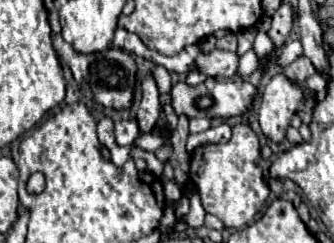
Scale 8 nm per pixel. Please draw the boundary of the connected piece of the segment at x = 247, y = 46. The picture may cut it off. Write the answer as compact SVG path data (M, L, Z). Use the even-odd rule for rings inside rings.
M250 27L250 29L246 29L246 31L242 31L238 35L238 55L242 55L242 53L252 49L254 37L256 37L256 27Z

